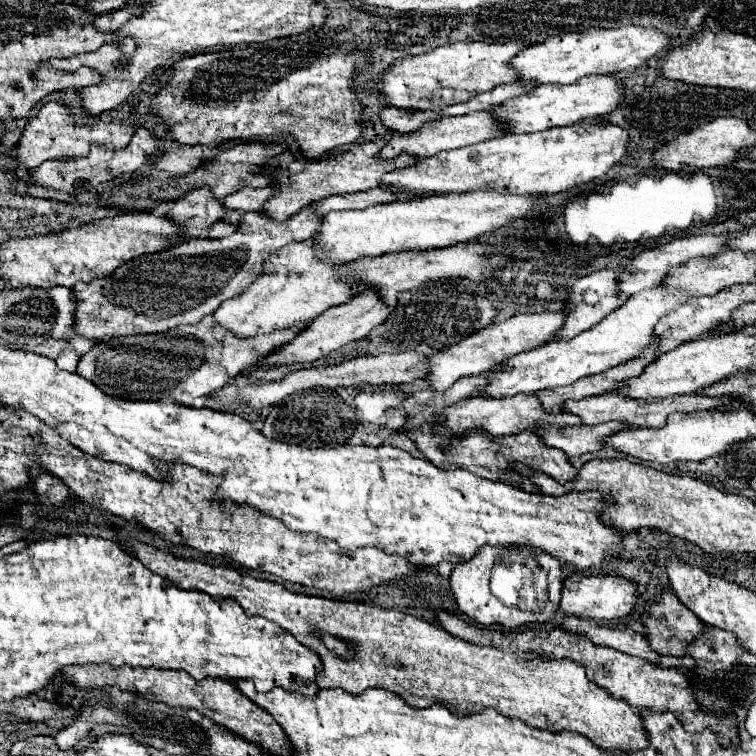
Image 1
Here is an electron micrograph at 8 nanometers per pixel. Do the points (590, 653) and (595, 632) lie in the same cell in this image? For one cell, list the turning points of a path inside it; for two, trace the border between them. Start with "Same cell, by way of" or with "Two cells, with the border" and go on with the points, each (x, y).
Two cells, with the border (581, 635), (587, 636), (594, 644), (601, 647), (610, 647), (618, 650), (618, 652), (643, 658), (648, 662), (656, 664)

